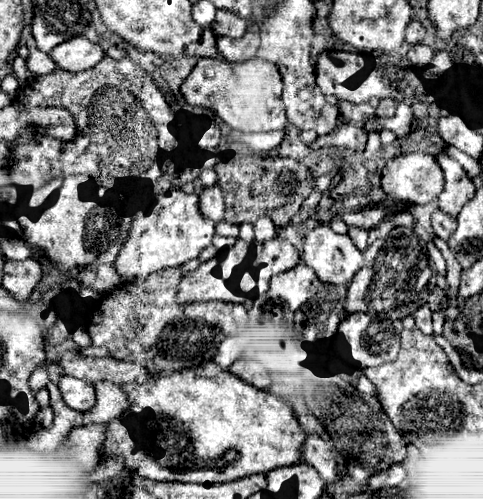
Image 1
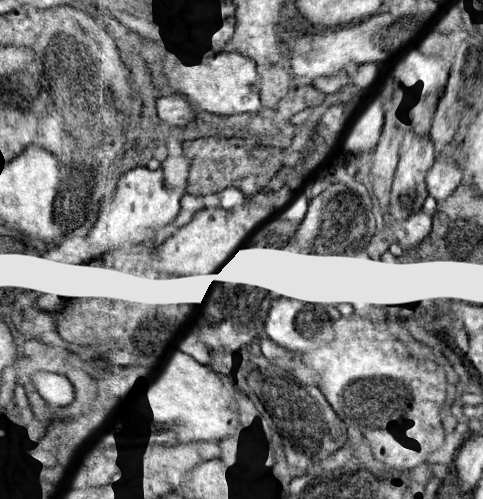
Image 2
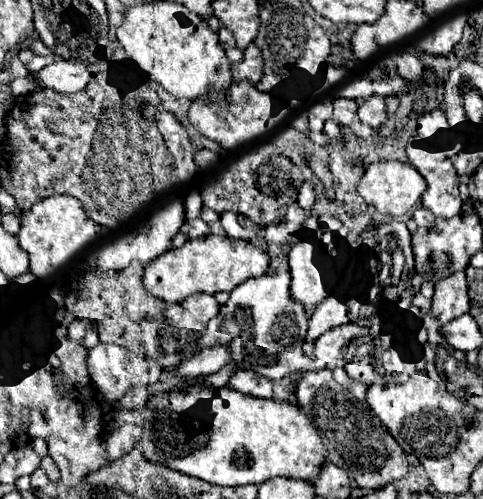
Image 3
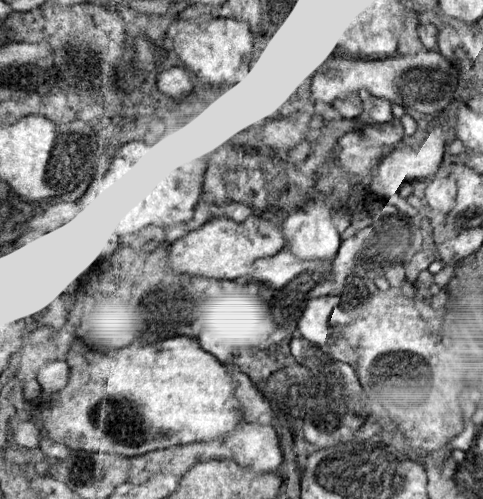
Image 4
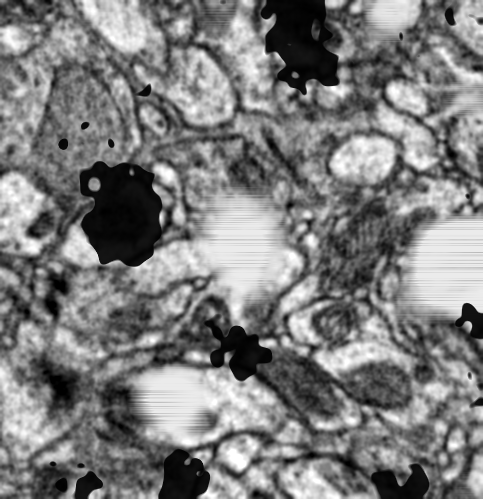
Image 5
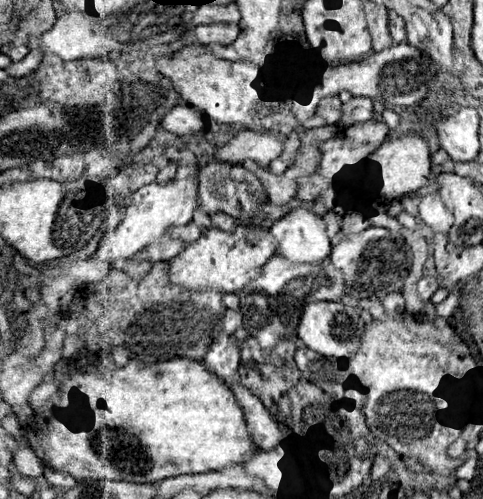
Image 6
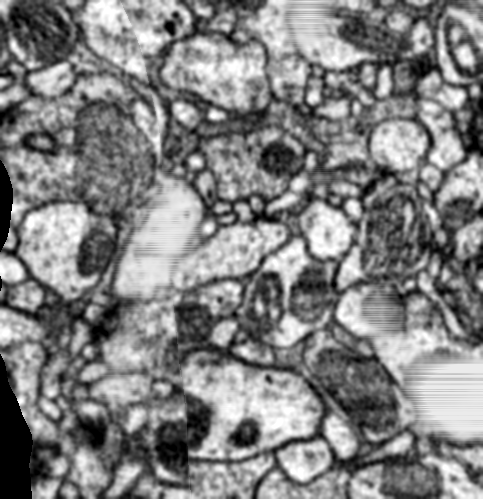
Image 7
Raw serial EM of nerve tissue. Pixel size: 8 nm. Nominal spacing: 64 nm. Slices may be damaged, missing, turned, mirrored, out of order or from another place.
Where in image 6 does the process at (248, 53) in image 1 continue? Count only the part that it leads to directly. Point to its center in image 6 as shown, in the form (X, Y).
(225, 33)

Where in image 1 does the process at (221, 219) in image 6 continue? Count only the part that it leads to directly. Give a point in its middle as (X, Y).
(264, 231)

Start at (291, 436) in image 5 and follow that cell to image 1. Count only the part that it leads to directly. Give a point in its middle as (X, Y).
(315, 452)

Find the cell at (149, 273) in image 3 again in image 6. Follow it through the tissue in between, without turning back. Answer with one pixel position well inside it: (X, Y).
(230, 260)

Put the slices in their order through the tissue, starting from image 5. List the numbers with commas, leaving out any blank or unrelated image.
5, 3, 7, 1, 2, 4, 6

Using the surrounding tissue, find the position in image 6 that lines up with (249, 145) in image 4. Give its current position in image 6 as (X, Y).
(235, 158)

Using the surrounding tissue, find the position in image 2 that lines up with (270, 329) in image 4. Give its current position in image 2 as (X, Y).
(237, 329)

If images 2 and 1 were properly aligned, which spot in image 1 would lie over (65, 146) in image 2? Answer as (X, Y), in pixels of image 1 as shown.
(102, 171)

